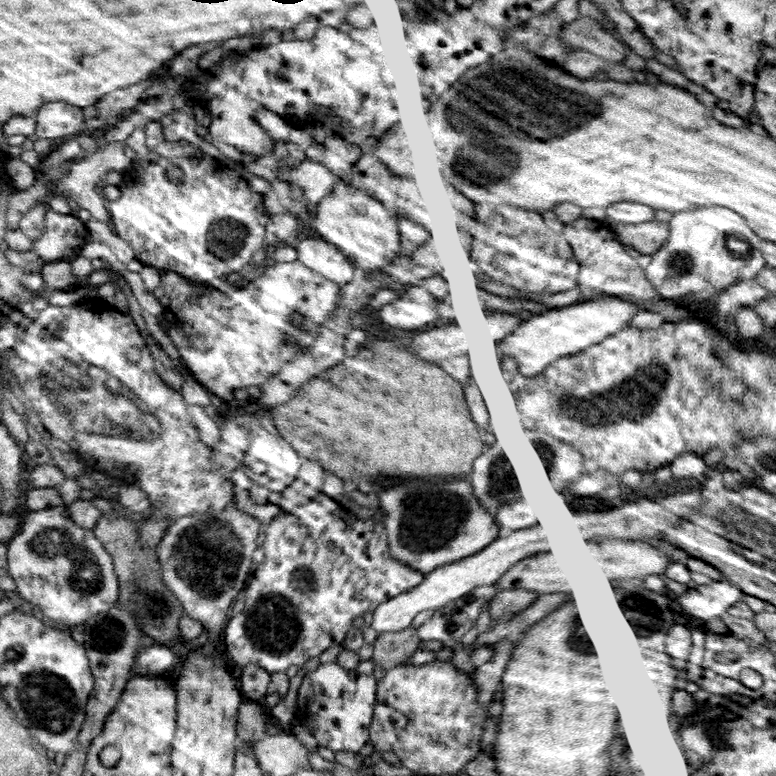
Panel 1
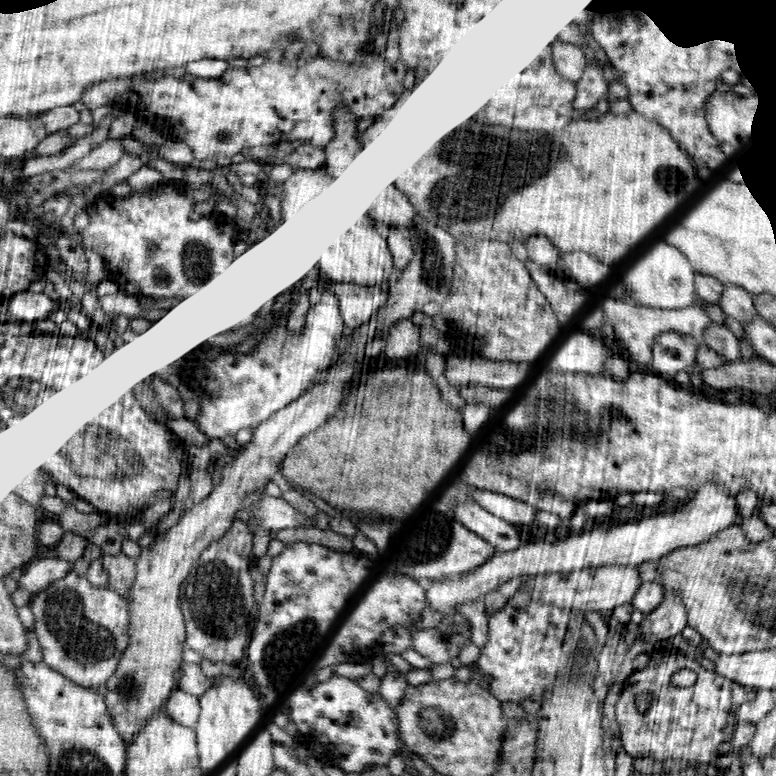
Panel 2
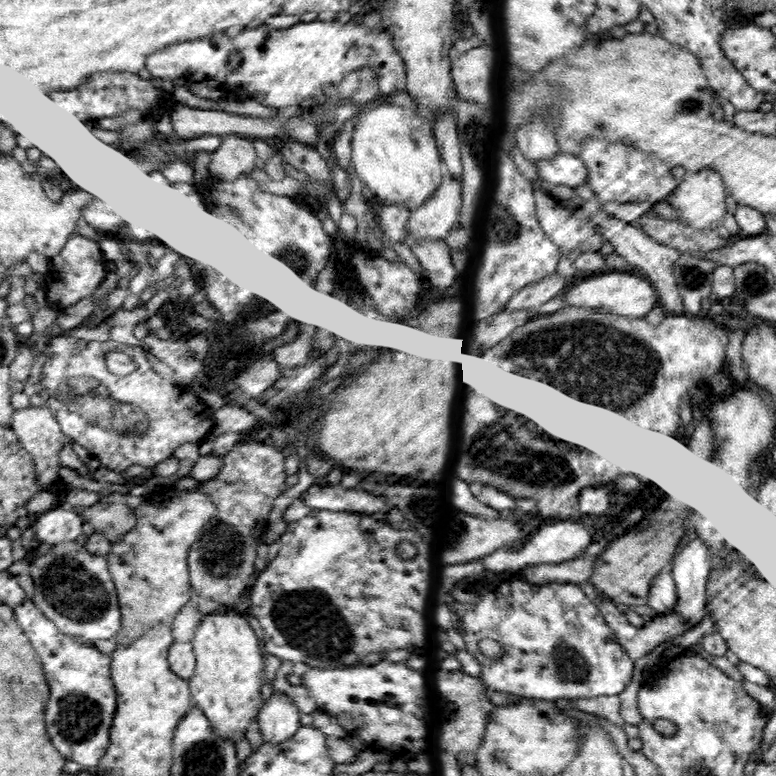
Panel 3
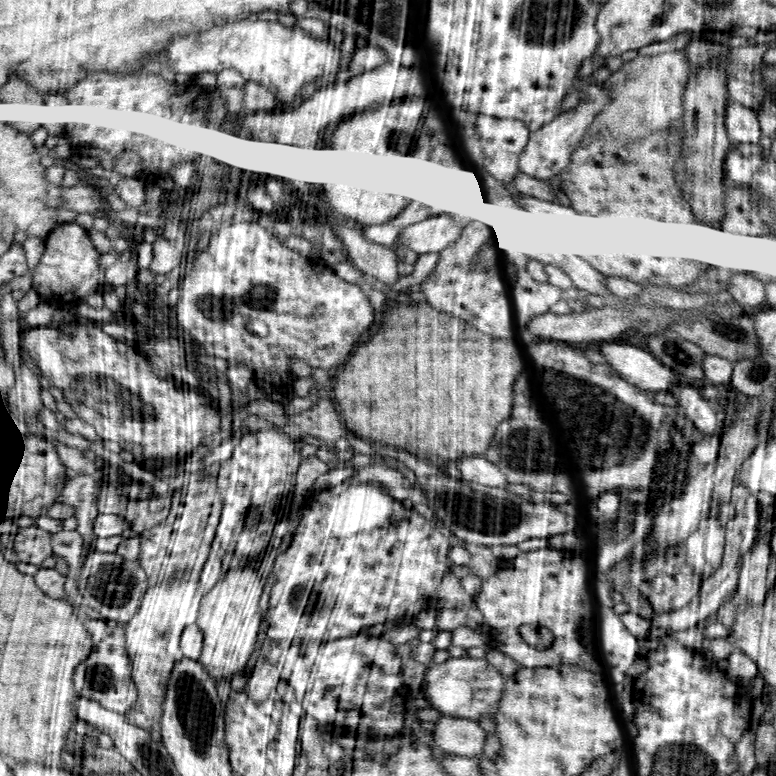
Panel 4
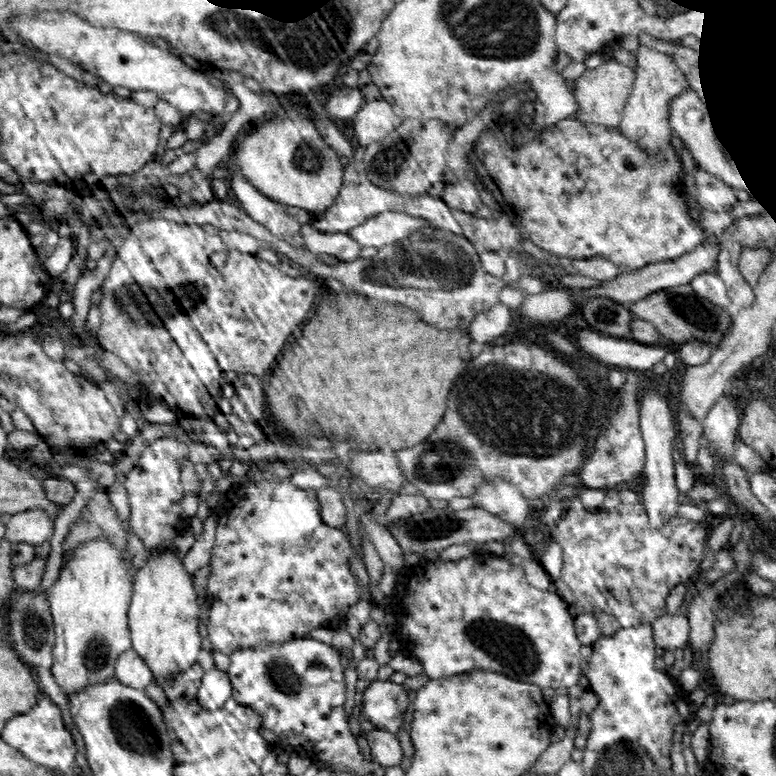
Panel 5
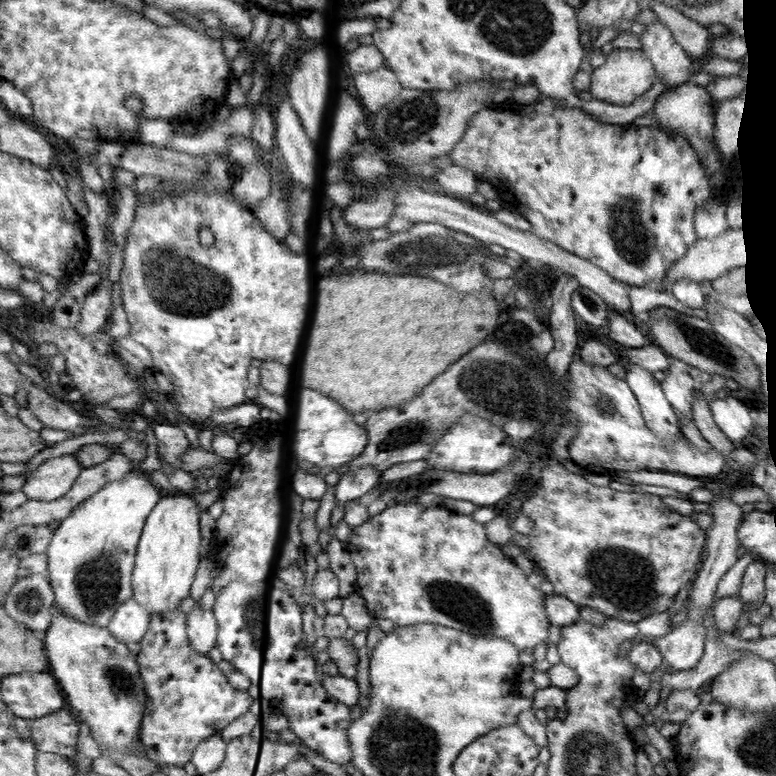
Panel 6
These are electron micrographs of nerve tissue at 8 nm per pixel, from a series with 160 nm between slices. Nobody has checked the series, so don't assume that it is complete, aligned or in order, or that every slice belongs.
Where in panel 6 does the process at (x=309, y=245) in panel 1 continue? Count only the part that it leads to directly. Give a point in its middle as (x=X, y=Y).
(x=460, y=216)

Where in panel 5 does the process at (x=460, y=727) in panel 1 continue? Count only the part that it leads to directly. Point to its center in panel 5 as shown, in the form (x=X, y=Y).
(x=385, y=702)

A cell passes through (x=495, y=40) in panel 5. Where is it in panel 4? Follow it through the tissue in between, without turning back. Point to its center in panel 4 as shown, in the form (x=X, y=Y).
(x=507, y=35)

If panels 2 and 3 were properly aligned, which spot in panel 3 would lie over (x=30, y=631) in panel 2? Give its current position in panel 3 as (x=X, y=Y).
(x=23, y=580)

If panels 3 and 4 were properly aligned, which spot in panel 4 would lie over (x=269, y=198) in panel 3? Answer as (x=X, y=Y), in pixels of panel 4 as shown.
(x=238, y=227)

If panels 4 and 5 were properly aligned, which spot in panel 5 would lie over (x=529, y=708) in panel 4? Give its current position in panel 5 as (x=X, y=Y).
(x=448, y=725)

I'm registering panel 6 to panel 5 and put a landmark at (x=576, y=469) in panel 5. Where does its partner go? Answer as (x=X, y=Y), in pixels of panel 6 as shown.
(x=565, y=446)

